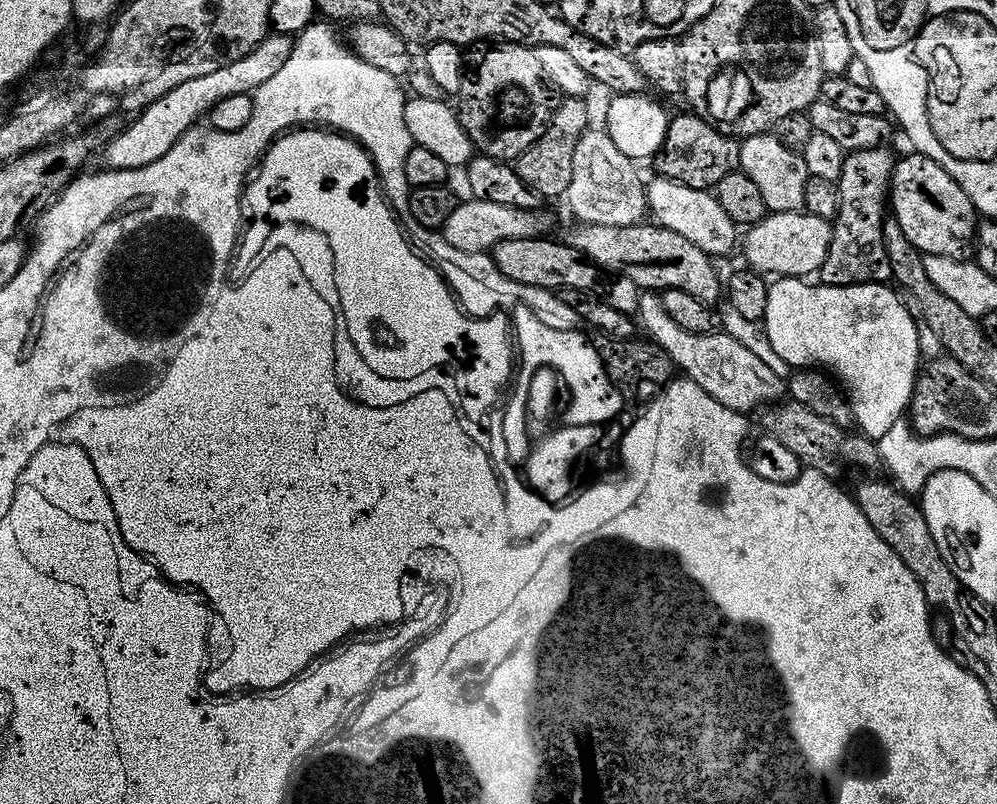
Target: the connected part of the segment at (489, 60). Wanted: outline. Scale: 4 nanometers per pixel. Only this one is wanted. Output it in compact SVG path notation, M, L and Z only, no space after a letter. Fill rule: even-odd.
M492 42L485 48L488 49L473 64L471 61L470 70L464 73L464 81L459 91L459 100L461 100L460 104L458 103L460 124L468 131L468 137L479 155L512 162L527 148L534 146L538 138L542 138L556 109L558 92L553 81L543 72L535 47L511 42Z

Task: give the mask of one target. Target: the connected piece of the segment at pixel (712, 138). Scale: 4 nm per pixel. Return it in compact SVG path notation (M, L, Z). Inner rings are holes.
M684 110L681 116L673 115L668 122L666 138L656 151L656 176L678 182L682 186L715 189L726 174L737 171L740 166L740 140L722 134L714 126L710 126L691 110Z

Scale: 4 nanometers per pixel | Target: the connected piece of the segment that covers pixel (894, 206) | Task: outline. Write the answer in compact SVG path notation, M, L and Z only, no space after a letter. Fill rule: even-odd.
M909 151L909 156L900 156L892 168L890 185L890 212L898 226L902 226L902 234L910 238L910 242L924 256L938 254L955 260L965 259L973 251L976 239L978 213L970 202L966 190L938 162L923 156L921 152Z

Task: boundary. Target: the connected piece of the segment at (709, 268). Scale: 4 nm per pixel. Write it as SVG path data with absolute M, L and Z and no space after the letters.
M641 222L630 226L602 226L601 224L581 223L576 227L580 228L574 229L569 236L566 236L567 243L578 250L582 250L582 254L586 254L605 273L634 278L634 282L642 290L663 290L665 288L686 290L686 294L698 298L698 302L709 306L715 305L714 302L719 296L721 299L722 276L720 280L715 266L712 265L715 264L713 257L698 246L694 246L694 242L690 242L690 238L682 238L682 234L678 234L674 230L662 228L655 222Z

